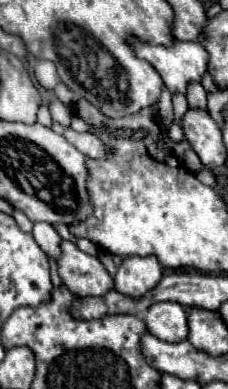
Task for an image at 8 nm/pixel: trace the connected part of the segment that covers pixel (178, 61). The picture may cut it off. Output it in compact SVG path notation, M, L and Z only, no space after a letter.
M131 40L135 44L137 56L147 60L163 78L167 90L171 94L185 94L189 82L199 82L205 74L207 74L207 66L209 66L209 54L205 52L205 48L197 42L175 42L171 48L165 46L151 46L151 44L139 44L135 40Z

